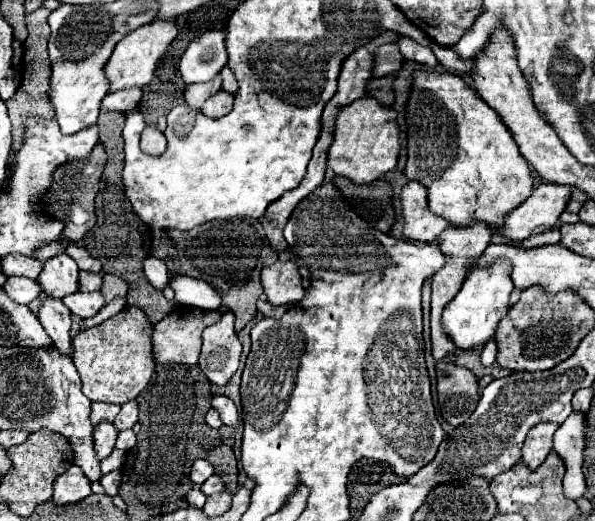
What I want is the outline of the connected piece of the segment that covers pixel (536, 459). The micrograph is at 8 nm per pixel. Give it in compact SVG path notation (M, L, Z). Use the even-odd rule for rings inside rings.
M539 423L527 433L527 439L525 439L523 451L521 451L523 453L521 461L527 465L527 469L535 471L545 461L545 457L551 453L553 433L557 427L559 425L555 425L555 423Z

